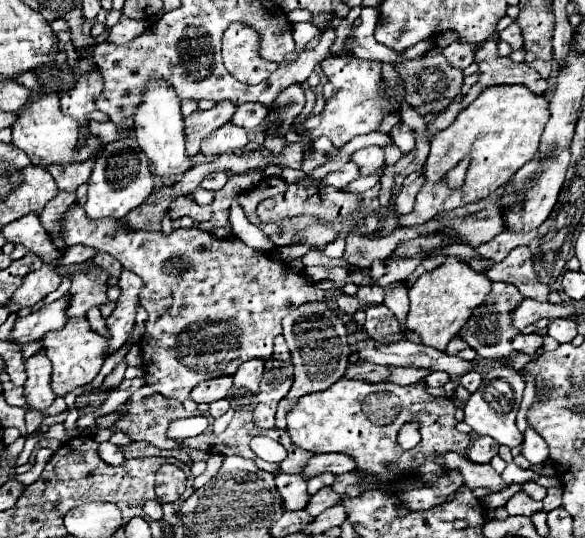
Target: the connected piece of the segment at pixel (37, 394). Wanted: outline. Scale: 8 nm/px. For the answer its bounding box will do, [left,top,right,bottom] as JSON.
[23,351,55,413]

